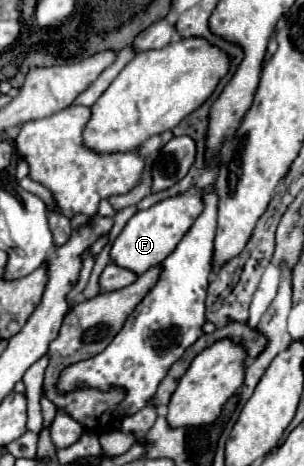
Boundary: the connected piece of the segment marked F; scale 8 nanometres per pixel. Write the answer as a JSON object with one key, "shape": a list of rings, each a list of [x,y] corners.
{"shape":[[[195,188],[191,194],[177,194],[171,198],[165,198],[161,202],[157,202],[155,206],[137,212],[127,222],[127,226],[123,228],[119,238],[115,240],[115,244],[111,248],[111,260],[117,266],[127,268],[127,270],[135,272],[137,276],[141,276],[151,266],[161,264],[175,250],[179,240],[185,236],[185,232],[191,228],[191,224],[195,222],[195,218],[201,212],[203,212],[203,190],[201,188]]]}

